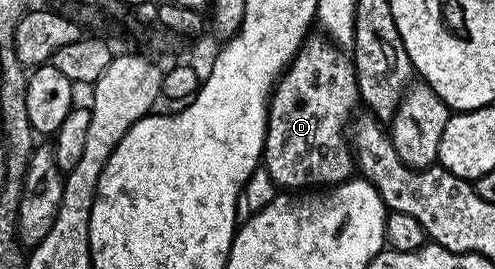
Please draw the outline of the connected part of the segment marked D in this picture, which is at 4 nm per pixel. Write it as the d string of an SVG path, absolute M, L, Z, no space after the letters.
M311 35L302 44L301 50L295 54L289 67L279 76L270 93L262 159L264 172L266 168L267 174L282 187L279 188L282 190L306 190L309 189L306 188L309 184L326 184L325 186L343 184L356 172L352 144L348 139L348 125L355 115L354 107L359 107L360 104L354 61L329 39L317 35Z

